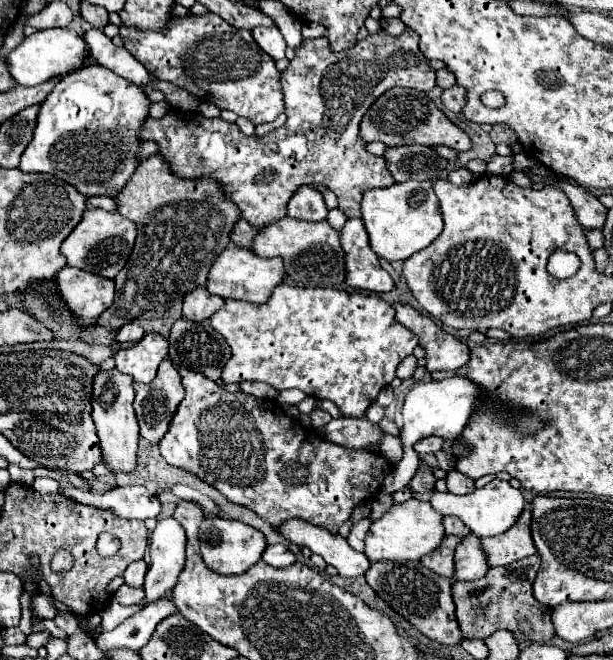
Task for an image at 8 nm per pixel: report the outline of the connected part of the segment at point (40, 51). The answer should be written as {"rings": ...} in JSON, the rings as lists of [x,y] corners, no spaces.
{"rings":[[[42,29],[24,37],[22,43],[8,53],[6,67],[18,85],[32,87],[56,75],[66,75],[74,69],[80,69],[82,63],[86,61],[86,53],[88,53],[86,49],[88,49],[86,41],[80,35],[76,35],[72,29]]]}

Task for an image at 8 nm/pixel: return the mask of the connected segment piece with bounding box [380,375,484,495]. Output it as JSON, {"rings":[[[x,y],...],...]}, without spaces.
{"rings":[[[456,375],[456,377],[444,379],[444,381],[428,381],[428,383],[418,383],[416,387],[412,387],[410,393],[406,395],[404,409],[402,409],[404,427],[400,431],[400,439],[402,439],[403,457],[394,470],[384,477],[380,491],[392,495],[408,485],[408,481],[416,473],[420,462],[418,454],[413,449],[413,445],[418,439],[424,439],[430,435],[436,435],[442,439],[456,439],[466,429],[470,417],[482,407],[484,407],[482,389],[466,377]]]}

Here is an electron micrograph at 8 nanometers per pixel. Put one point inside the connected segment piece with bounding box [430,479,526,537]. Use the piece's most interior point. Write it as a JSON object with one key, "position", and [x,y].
{"position":[492,509]}

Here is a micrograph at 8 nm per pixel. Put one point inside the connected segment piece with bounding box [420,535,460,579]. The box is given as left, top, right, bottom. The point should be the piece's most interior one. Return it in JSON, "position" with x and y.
{"position":[442,561]}

